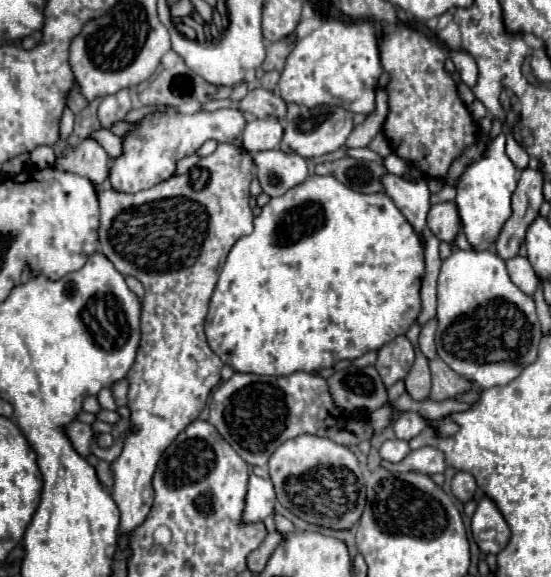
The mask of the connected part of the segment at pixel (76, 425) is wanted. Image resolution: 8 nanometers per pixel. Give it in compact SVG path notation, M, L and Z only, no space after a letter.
M70 422L64 426L64 434L68 436L72 448L80 454L80 456L88 456L90 452L90 442L92 442L92 428L90 424L84 424L84 422Z

